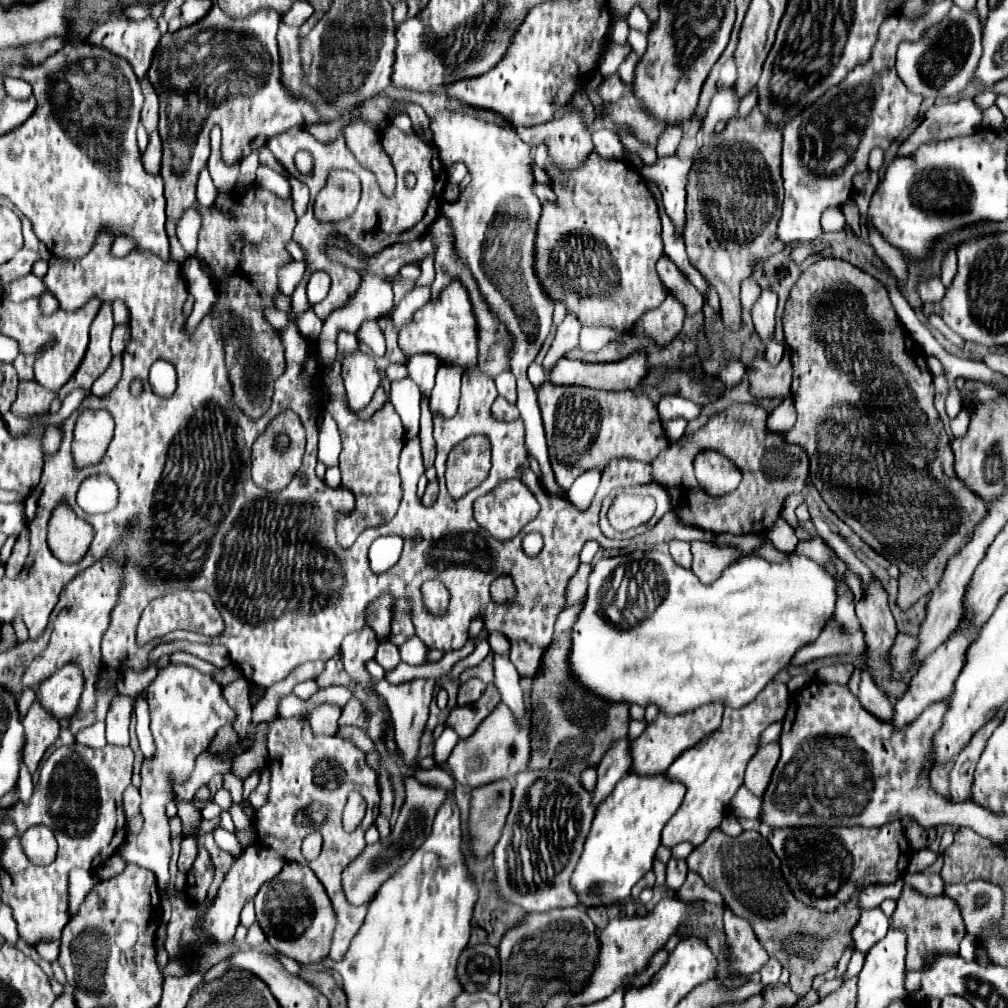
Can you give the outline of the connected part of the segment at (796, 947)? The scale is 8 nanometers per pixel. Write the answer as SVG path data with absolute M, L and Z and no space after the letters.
M716 828L686 862L688 870L698 872L712 890L722 894L726 908L750 920L750 926L764 950L790 970L790 986L794 992L810 992L814 976L836 968L842 952L846 948L854 948L852 928L860 920L858 902L862 890L854 892L850 902L832 912L818 912L814 906L800 902L782 876L778 856L760 832L748 830L738 838L732 838Z

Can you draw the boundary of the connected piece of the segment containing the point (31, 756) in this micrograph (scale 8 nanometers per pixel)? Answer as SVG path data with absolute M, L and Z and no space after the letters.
M36 700L28 714L22 718L24 732L26 732L26 750L24 750L24 764L30 774L36 772L44 752L56 742L60 734L58 720L44 710L44 706Z

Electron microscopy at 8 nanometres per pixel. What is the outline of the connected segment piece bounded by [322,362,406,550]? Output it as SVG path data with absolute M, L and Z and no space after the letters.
M332 364L322 376L322 390L324 390L324 408L332 414L338 424L340 438L342 438L342 452L340 452L340 472L342 472L342 486L352 490L355 496L355 509L350 514L342 514L336 524L336 538L340 548L350 548L361 531L370 526L380 526L394 518L400 500L402 500L402 486L398 476L398 456L406 442L406 432L390 402L384 404L370 420L358 420L354 412L350 412L346 404L346 392L340 376L340 364Z

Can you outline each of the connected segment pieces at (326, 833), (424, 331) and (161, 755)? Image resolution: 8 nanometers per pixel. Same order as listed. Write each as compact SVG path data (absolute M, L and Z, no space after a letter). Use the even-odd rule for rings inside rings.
M300 716L288 720L286 718L268 720L268 770L270 770L270 798L268 804L256 810L254 814L254 828L258 832L258 840L264 846L276 850L284 860L310 866L318 876L318 880L324 884L336 914L330 958L342 960L356 930L364 922L366 904L354 908L346 902L346 898L342 898L340 874L364 850L366 846L364 832L374 824L378 816L380 794L376 784L376 772L372 766L368 766L364 752L358 750L350 740L344 740L340 736L332 740L310 740L308 720ZM352 790L360 792L366 798L366 816L362 818L362 822L354 832L346 834L342 828L342 810ZM314 802L322 804L322 814L302 814ZM314 830L322 830L324 846L312 866L310 862L304 860L300 844Z
M450 282L446 290L442 290L436 302L428 302L424 308L414 312L412 322L400 328L400 348L406 356L430 352L440 358L442 364L460 364L460 366L476 366L478 362L478 336L476 336L476 318L472 314L472 304L468 300L466 290L460 282Z
M168 664L148 686L148 708L150 708L150 728L156 742L156 756L142 762L142 786L140 786L140 812L144 816L144 828L140 834L128 834L120 846L120 856L126 864L136 864L148 868L156 874L162 898L168 898L170 886L170 828L166 818L166 804L172 802L172 778L184 780L194 770L194 758L210 746L216 732L234 722L234 710L226 706L222 698L222 688L212 680L212 676L202 674L192 666Z

